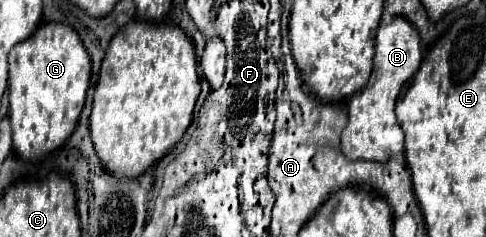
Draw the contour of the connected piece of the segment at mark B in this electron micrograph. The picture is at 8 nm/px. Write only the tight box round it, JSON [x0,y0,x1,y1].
[341,16,423,162]

